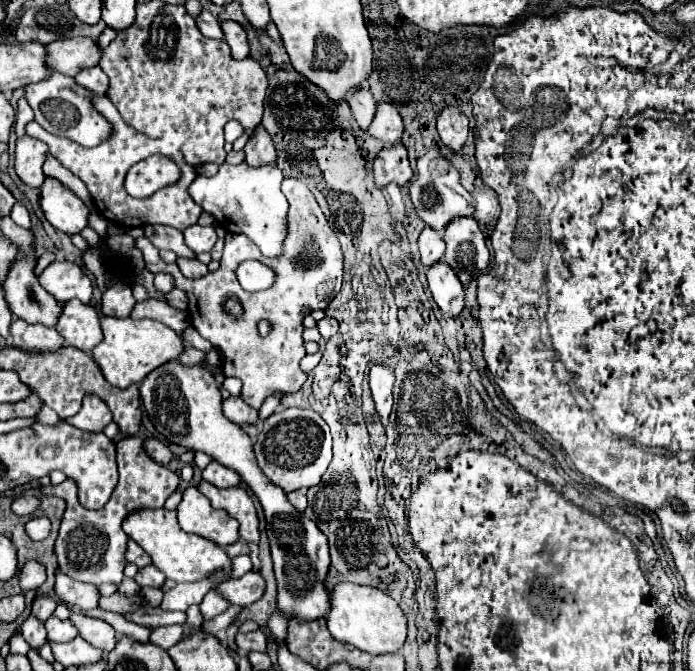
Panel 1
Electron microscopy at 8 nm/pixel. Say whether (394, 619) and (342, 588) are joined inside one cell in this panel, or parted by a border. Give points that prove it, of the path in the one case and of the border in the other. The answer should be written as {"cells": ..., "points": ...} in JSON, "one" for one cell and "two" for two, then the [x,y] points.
{"cells":"one","points":[[368,604]]}

